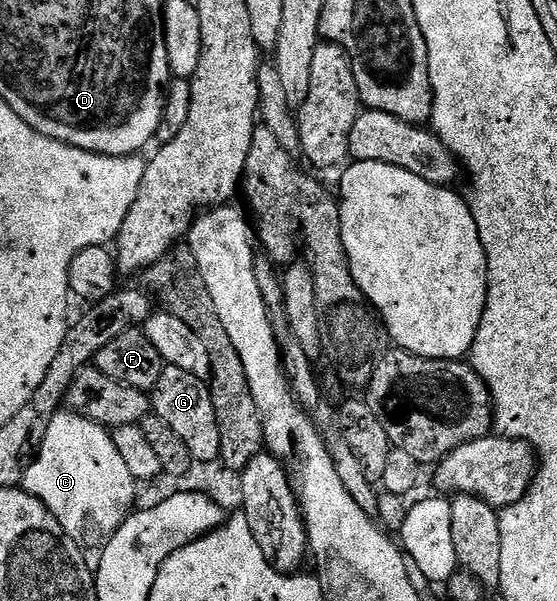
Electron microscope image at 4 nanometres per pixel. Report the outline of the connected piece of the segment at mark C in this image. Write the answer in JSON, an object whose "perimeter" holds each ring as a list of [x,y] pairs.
{"perimeter":[[[57,412],[38,456],[22,480],[25,491],[39,498],[76,540],[108,538],[134,509],[136,480],[115,447],[112,433],[77,412]]]}

